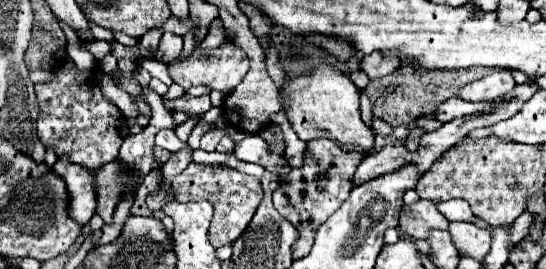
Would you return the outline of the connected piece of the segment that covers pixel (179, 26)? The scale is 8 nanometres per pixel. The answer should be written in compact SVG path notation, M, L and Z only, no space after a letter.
M170 16L168 18L168 22L164 22L162 26L158 26L162 32L174 32L174 34L180 34L180 36L184 36L188 30L196 30L196 26L194 26L194 22L190 20L190 18L186 18L186 20L178 20L178 18L174 18L174 16Z

